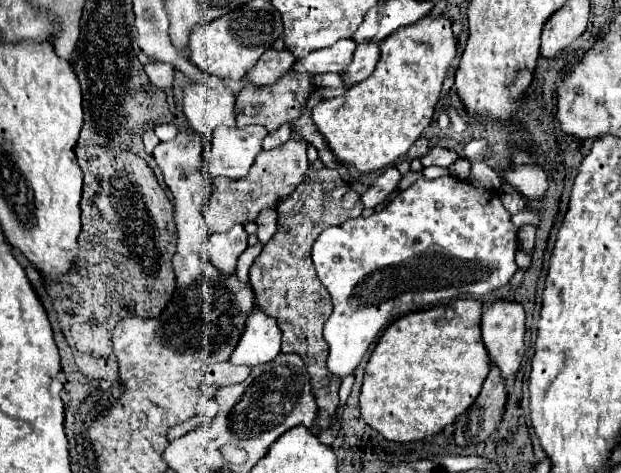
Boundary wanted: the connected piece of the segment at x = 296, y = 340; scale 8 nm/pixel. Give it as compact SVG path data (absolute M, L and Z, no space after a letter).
M323 168L323 170L307 170L307 178L299 184L299 188L277 206L279 228L277 234L263 246L261 254L253 262L249 270L249 282L255 292L255 302L273 318L283 332L281 352L295 352L303 358L307 372L311 376L313 394L319 406L317 426L329 428L331 416L339 404L337 390L339 380L333 378L325 366L329 346L323 338L323 324L333 312L333 304L327 288L319 284L315 276L315 268L311 264L311 248L317 236L329 226L343 224L349 218L357 218L363 212L363 202L359 194L339 178L339 172Z

